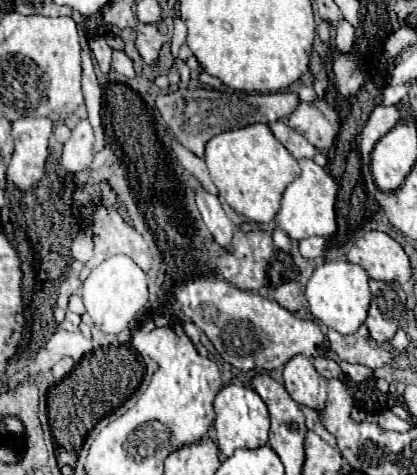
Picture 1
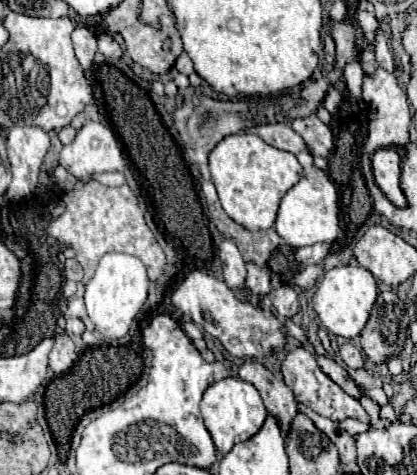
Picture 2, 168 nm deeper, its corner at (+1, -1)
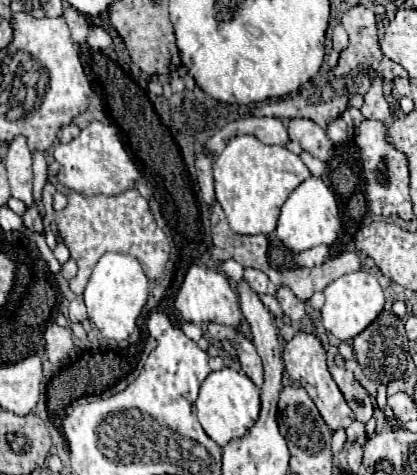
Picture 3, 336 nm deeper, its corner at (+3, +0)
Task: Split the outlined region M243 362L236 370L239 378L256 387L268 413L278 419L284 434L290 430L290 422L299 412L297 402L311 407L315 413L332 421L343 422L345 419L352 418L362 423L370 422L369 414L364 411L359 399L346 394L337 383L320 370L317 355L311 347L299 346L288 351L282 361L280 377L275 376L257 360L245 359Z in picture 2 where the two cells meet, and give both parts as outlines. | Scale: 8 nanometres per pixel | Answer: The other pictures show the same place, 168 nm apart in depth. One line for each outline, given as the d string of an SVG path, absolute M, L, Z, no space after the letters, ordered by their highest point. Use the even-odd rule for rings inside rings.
M299 346L288 354L282 361L281 376L286 385L294 393L297 402L303 403L311 407L315 413L322 415L332 421L343 422L345 419L352 418L361 421L362 423L369 423L369 414L362 408L359 399L351 397L340 388L337 383L334 383L326 373L320 370L317 362L317 355L311 347Z
M245 359L243 362L236 370L239 378L256 387L268 413L278 419L285 434L290 430L290 422L294 415L299 412L294 393L282 377L275 376L259 361Z

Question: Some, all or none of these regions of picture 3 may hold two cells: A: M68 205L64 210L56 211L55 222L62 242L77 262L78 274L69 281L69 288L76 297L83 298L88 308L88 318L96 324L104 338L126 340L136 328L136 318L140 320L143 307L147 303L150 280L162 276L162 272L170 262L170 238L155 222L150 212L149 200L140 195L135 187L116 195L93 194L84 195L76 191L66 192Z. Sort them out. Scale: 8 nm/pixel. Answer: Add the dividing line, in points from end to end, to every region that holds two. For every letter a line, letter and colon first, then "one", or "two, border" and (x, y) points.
A: two, border (149, 278), (131, 255), (107, 251), (95, 263), (83, 289), (82, 296)

